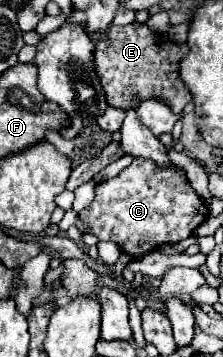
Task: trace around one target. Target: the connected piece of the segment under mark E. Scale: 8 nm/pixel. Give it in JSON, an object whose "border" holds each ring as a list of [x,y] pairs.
{"border":[[[131,22],[127,26],[109,26],[107,38],[91,34],[95,42],[95,66],[99,82],[107,94],[107,102],[115,108],[133,108],[147,98],[165,102],[175,114],[181,114],[191,100],[189,88],[179,78],[179,60],[187,56],[187,44],[173,42],[169,36],[151,32],[145,24]]]}

